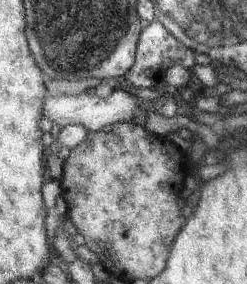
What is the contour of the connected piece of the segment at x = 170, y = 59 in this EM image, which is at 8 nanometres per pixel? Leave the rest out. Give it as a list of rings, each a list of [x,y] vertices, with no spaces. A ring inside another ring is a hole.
[[[153,20],[144,24],[141,32],[138,34],[136,42],[135,58],[133,64],[129,66],[127,72],[123,74],[120,81],[127,81],[134,88],[156,89],[161,87],[163,73],[167,68],[173,65],[179,65],[190,69],[193,66],[193,51],[179,44],[167,32],[167,29],[158,20]]]

